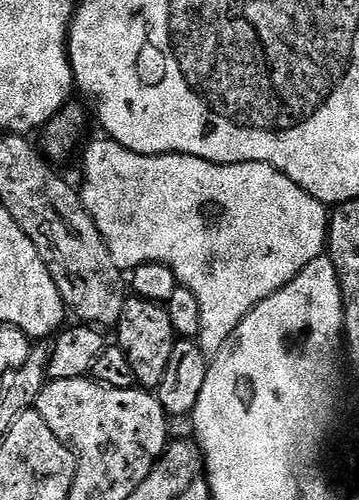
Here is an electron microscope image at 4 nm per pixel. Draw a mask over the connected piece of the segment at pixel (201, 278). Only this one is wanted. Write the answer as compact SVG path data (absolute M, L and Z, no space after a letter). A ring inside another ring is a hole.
M100 137L85 151L85 184L80 184L81 203L87 213L95 221L115 265L120 268L132 269L144 263L166 263L172 269L180 286L186 287L199 301L201 310L201 329L199 346L206 356L215 357L232 340L241 322L258 307L265 299L271 297L281 287L287 286L300 271L311 265L311 261L322 258L326 254L329 242L330 212L326 204L311 197L295 181L285 176L285 172L277 171L269 163L209 163L206 159L190 155L140 155L123 145L113 142L108 137Z

